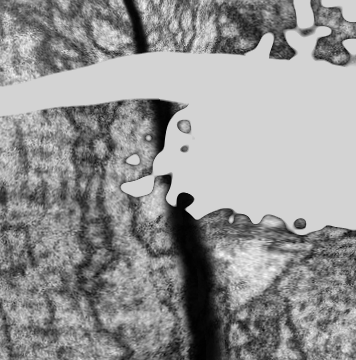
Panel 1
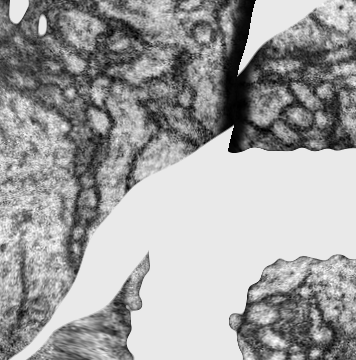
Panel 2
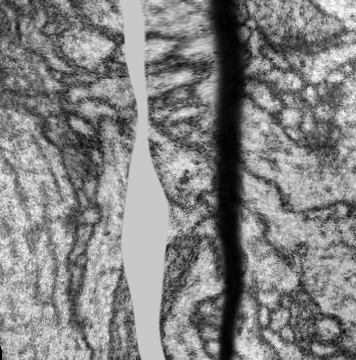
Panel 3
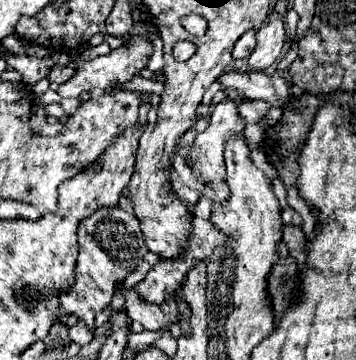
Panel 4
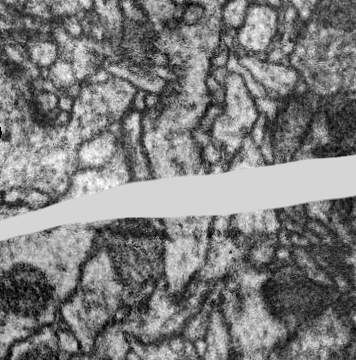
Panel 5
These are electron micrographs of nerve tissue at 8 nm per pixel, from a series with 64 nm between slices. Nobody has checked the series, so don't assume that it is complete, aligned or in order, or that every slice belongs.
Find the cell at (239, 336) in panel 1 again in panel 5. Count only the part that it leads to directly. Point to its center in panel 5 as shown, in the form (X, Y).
(67, 342)

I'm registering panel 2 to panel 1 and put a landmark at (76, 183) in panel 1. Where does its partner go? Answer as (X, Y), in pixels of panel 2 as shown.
(79, 161)

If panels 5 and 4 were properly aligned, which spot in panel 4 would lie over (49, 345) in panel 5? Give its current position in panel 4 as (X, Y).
(57, 344)

